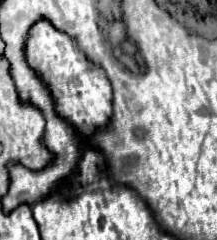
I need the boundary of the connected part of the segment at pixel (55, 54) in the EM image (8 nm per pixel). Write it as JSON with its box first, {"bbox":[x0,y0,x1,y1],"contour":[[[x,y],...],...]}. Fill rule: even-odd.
{"bbox":[25,19,113,139],"contour":[[[39,19],[39,23],[31,25],[31,31],[27,33],[27,43],[25,43],[25,59],[27,65],[43,79],[43,85],[49,89],[53,101],[55,101],[55,111],[61,119],[65,119],[71,127],[75,127],[77,135],[87,139],[95,131],[105,129],[111,121],[113,115],[113,91],[111,83],[105,75],[105,71],[91,63],[87,55],[77,47],[75,37],[55,29],[51,21]]]}

